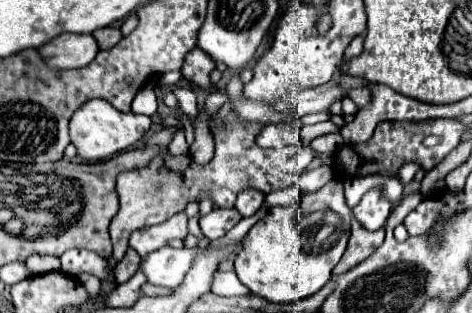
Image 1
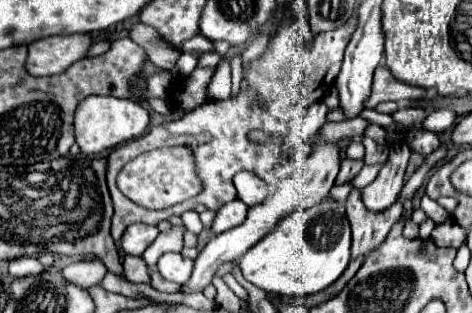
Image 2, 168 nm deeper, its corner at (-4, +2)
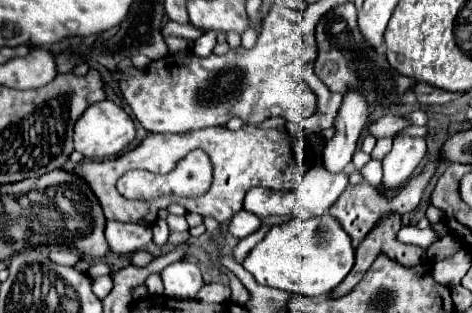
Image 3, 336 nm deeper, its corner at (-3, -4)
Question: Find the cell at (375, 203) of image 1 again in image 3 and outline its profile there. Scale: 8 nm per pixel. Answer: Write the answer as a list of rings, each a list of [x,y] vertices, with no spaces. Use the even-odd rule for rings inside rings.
[[[395,138],[393,150],[383,158],[383,180],[381,186],[387,190],[399,188],[419,166],[425,156],[425,140],[423,138]]]

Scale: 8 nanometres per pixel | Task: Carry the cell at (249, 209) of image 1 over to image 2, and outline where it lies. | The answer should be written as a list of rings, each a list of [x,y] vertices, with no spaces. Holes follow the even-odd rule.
[[[238,172],[234,176],[234,186],[238,190],[238,198],[246,206],[258,206],[258,202],[264,202],[266,200],[268,186],[266,186],[264,180],[260,180],[252,172]]]

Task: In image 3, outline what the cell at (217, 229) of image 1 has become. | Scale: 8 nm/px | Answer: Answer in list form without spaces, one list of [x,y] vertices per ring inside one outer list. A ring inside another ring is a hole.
[[[239,210],[231,222],[229,222],[229,232],[235,236],[235,238],[245,238],[249,234],[253,234],[257,228],[261,226],[261,220],[257,216],[253,216],[251,212],[247,210]]]

